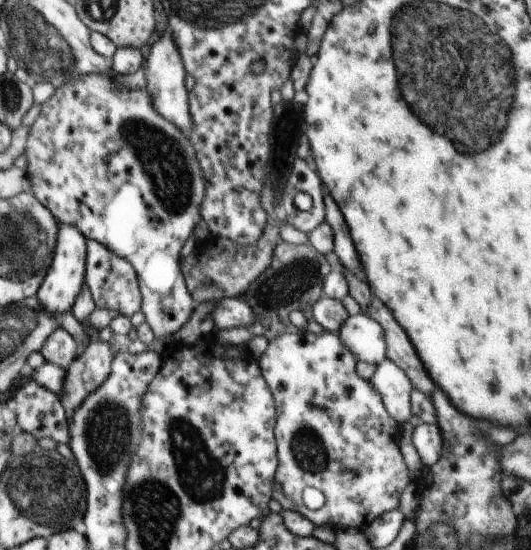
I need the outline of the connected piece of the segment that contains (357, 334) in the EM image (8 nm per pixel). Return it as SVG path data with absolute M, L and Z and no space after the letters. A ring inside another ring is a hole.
M362 311L357 315L348 316L343 327L339 330L338 336L345 344L345 347L353 353L357 363L378 366L385 358L387 358L383 329L381 329L381 325L379 325L375 319L371 319L371 317L367 315L367 312Z

